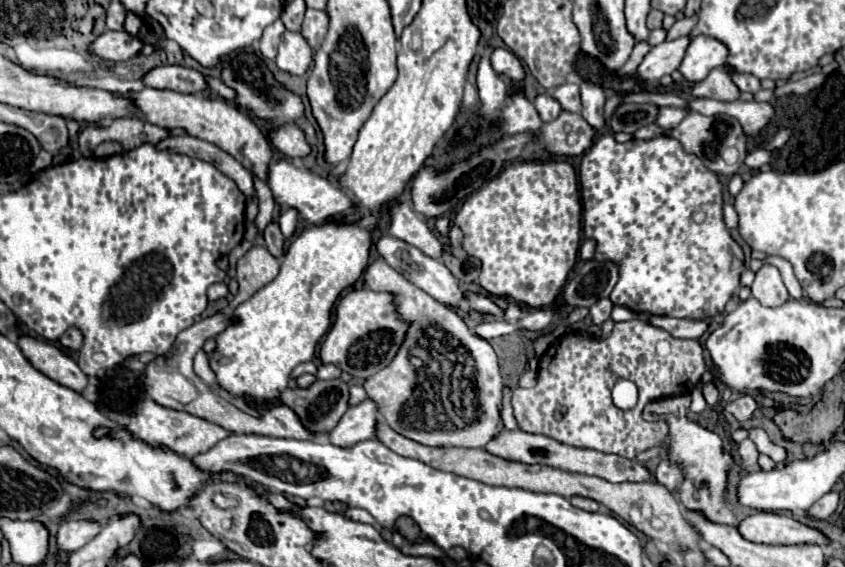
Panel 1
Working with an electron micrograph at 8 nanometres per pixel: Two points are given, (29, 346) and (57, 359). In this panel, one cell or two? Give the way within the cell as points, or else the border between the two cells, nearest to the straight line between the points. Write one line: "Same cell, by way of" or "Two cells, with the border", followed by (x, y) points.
Same cell, by way of (44, 351)

